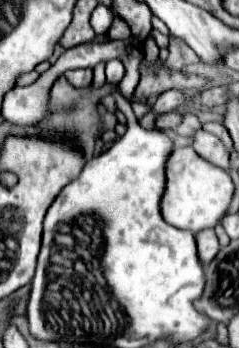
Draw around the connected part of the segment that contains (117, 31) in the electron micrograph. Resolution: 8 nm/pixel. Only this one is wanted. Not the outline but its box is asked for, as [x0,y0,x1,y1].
[107,16,131,40]

